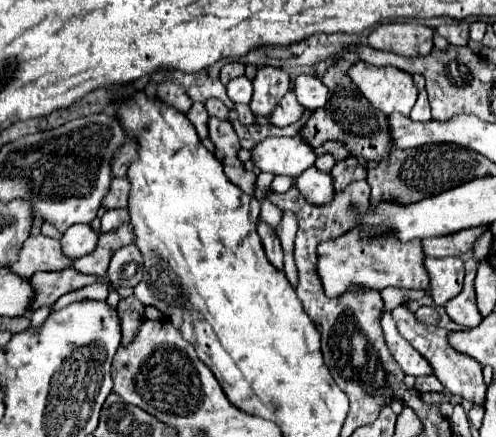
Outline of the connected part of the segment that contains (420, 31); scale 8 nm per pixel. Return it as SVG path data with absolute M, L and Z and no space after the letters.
M416 21L382 23L368 37L368 45L380 51L394 51L406 57L418 57L434 49L434 29Z

